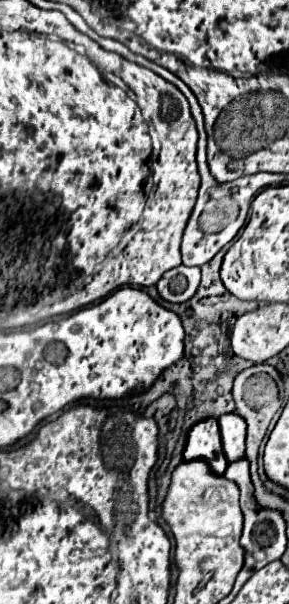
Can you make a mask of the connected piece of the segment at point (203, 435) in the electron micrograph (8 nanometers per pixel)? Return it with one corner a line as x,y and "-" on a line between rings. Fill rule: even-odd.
200,421
190,429
190,437
184,449
184,461
206,461
214,475
224,475
228,461
222,451
222,437
218,421

